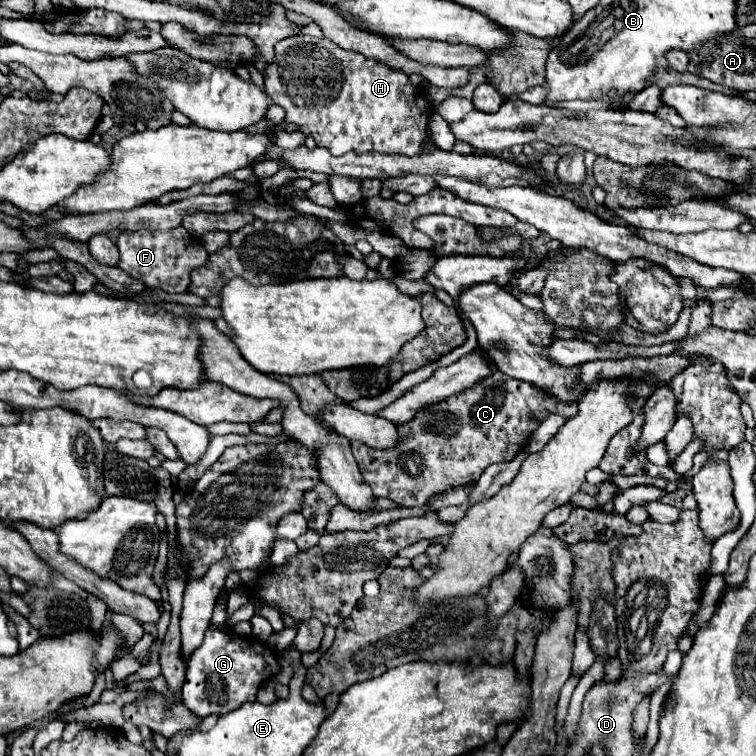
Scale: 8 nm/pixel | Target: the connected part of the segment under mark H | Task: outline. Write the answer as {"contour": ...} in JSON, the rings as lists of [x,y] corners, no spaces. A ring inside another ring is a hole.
{"contour":[[[295,35],[279,41],[275,45],[275,59],[265,67],[265,93],[273,103],[285,109],[283,127],[289,123],[305,125],[317,147],[329,149],[331,155],[343,153],[401,153],[417,155],[421,153],[423,143],[427,141],[427,123],[431,117],[431,103],[421,87],[415,87],[409,81],[409,75],[403,71],[391,69],[389,65],[369,59],[355,51],[339,49],[339,45],[327,39],[315,39],[309,35]]]}

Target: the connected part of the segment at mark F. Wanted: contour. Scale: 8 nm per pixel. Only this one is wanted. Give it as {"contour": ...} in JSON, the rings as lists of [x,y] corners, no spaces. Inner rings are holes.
{"contour":[[[175,227],[169,231],[143,229],[133,233],[121,233],[117,239],[117,249],[121,253],[119,269],[127,271],[135,279],[141,279],[149,289],[161,289],[165,293],[185,293],[191,283],[191,271],[205,265],[209,259],[203,243],[191,237],[183,227]]]}

